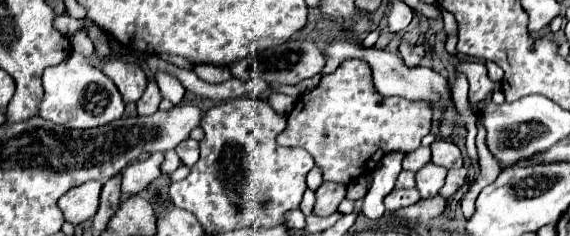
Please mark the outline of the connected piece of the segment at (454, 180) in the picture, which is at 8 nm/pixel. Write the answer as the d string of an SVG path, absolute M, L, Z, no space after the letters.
M460 167L460 169L450 169L448 175L446 175L446 183L444 183L444 187L440 189L440 195L444 195L444 197L454 195L454 193L458 191L458 187L464 183L464 179L466 179L466 169L464 169L464 167Z

